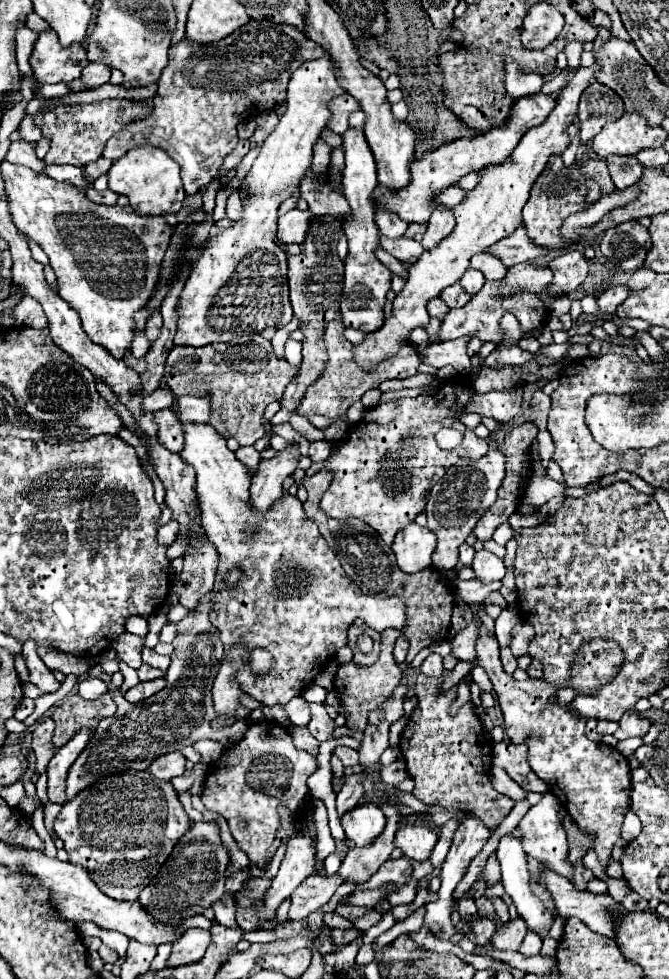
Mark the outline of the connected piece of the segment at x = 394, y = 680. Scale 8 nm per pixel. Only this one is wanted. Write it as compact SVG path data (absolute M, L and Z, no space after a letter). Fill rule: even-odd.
M384 629L382 631L382 643L380 643L380 657L376 663L372 665L358 665L354 661L344 663L338 667L336 679L334 679L334 693L340 699L340 703L344 705L346 711L346 725L350 729L358 729L364 731L366 729L366 717L370 711L374 711L376 707L380 707L394 691L394 687L400 683L402 679L402 669L396 665L394 657L392 657L392 649L394 649L394 641L398 639L400 631L398 629Z

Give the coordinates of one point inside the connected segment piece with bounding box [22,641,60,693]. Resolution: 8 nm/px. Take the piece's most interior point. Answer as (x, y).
(40, 675)

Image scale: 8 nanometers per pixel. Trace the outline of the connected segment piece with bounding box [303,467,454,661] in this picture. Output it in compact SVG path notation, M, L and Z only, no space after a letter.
M322 467L312 477L304 477L303 486L308 491L308 501L304 503L304 511L312 521L318 523L320 533L328 541L328 547L338 555L344 571L352 577L352 581L362 589L364 595L384 593L388 597L400 597L404 601L406 625L402 627L402 633L410 643L406 661L412 661L418 651L422 651L430 643L438 641L438 637L444 635L442 631L450 627L450 617L452 617L452 609L454 609L454 587L452 587L450 579L444 577L442 573L436 573L434 567L428 567L416 575L408 575L408 573L400 571L390 545L386 545L382 541L382 537L378 537L378 533L364 521L360 521L360 519L332 521L320 509L322 493L330 487L330 481L332 481L332 473L326 467Z

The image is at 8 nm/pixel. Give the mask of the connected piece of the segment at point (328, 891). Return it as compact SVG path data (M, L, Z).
M310 875L294 893L290 895L290 911L288 917L292 921L300 921L306 915L310 915L314 909L322 907L328 903L328 897L334 895L334 891L342 885L342 877L338 875L328 875L328 877L318 877Z

